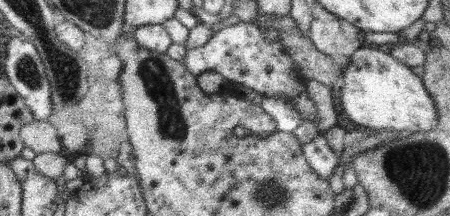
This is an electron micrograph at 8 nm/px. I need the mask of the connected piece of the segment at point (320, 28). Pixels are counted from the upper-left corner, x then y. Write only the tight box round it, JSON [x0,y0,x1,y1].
[308,18,364,60]

